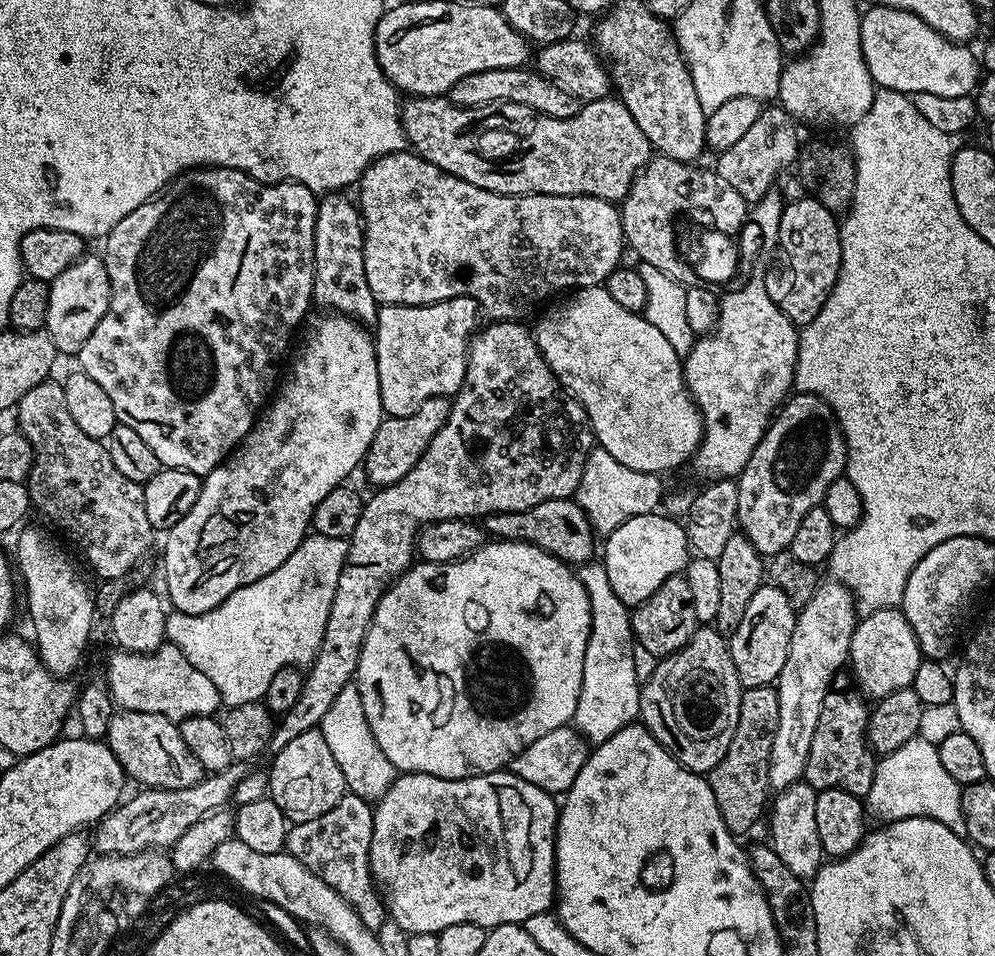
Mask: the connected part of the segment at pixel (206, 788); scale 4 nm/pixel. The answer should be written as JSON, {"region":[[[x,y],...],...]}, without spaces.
{"region":[[[234,762],[226,770],[205,775],[199,783],[188,786],[186,790],[144,788],[137,796],[129,795],[95,825],[95,851],[113,856],[132,856],[135,852],[171,849],[172,844],[178,842],[190,826],[194,826],[194,822],[206,814],[221,811],[227,805],[224,803],[232,800],[232,791],[238,782],[242,782],[242,778],[246,778],[249,770],[247,763]]]}

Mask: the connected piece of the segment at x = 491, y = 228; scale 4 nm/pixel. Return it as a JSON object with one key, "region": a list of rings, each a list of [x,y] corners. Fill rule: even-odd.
{"region":[[[405,150],[391,152],[368,167],[360,175],[358,189],[360,188],[360,200],[358,207],[364,221],[364,269],[366,270],[366,282],[370,282],[370,294],[374,294],[377,305],[405,304],[406,306],[422,306],[433,304],[439,300],[453,300],[459,296],[474,298],[485,313],[492,315],[493,321],[515,320],[523,321],[524,315],[535,304],[543,302],[547,296],[555,292],[567,293],[578,288],[595,288],[603,285],[604,281],[614,269],[621,267],[620,255],[626,252],[624,231],[622,230],[622,218],[620,209],[613,201],[594,198],[593,196],[547,196],[546,194],[530,194],[529,196],[503,196],[490,190],[482,190],[438,166],[434,166],[429,160],[424,160],[416,155],[415,151]]]}

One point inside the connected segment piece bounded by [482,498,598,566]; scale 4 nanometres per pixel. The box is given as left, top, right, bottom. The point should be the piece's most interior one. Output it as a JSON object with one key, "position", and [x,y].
{"position":[560,527]}

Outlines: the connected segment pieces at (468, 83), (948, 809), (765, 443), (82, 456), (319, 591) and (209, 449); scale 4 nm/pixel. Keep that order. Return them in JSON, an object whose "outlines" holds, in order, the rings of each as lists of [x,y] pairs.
{"outlines":[[[[528,66],[478,70],[478,74],[466,74],[466,78],[458,78],[458,82],[454,82],[454,86],[446,96],[452,103],[463,108],[480,108],[483,104],[514,102],[522,106],[530,106],[530,110],[541,112],[550,118],[574,118],[574,114],[578,114],[581,105],[577,96],[566,94],[562,86],[554,86],[554,82],[550,82]]],[[[919,735],[904,742],[898,750],[885,753],[876,763],[874,781],[866,797],[869,809],[883,823],[892,823],[906,817],[928,817],[942,822],[950,830],[965,837],[966,824],[961,810],[962,786],[943,769],[937,744]]],[[[805,392],[789,395],[773,416],[771,424],[764,432],[762,442],[758,442],[754,454],[750,454],[750,462],[746,462],[736,480],[738,488],[736,523],[739,531],[758,549],[761,557],[771,558],[780,551],[791,549],[794,533],[802,523],[802,518],[806,518],[806,514],[810,514],[812,508],[823,505],[826,490],[835,479],[845,475],[847,467],[848,451],[844,435],[828,403],[814,394]]],[[[49,378],[34,386],[34,390],[26,390],[14,409],[14,415],[20,423],[17,424],[18,430],[34,450],[34,466],[26,481],[31,507],[49,516],[80,547],[81,554],[100,575],[101,581],[127,577],[128,571],[147,554],[154,537],[150,518],[146,518],[143,487],[120,473],[118,466],[114,466],[114,458],[110,458],[107,447],[101,441],[90,438],[90,434],[82,434],[70,410],[66,410],[64,385],[59,379]]],[[[309,534],[304,537],[304,541],[266,578],[258,578],[258,582],[242,586],[230,594],[214,610],[206,614],[186,614],[175,610],[169,611],[166,615],[166,626],[164,627],[165,637],[194,666],[194,670],[202,670],[210,682],[220,692],[220,699],[225,705],[231,706],[237,702],[251,704],[259,701],[262,696],[262,680],[259,680],[260,668],[256,663],[260,660],[260,652],[256,648],[248,648],[245,652],[240,652],[240,636],[272,636],[276,635],[276,640],[280,645],[276,652],[280,656],[288,656],[292,652],[292,636],[312,636],[320,637],[326,630],[326,618],[330,614],[330,606],[334,602],[334,590],[338,590],[338,574],[342,574],[344,563],[348,557],[348,540],[342,538],[326,538]]],[[[193,168],[191,172],[181,172],[159,196],[138,206],[138,210],[130,210],[130,214],[126,214],[126,218],[122,218],[122,222],[118,222],[118,226],[108,232],[103,241],[102,259],[110,278],[110,306],[106,314],[102,314],[102,322],[94,326],[94,334],[86,338],[78,354],[78,368],[94,378],[94,382],[98,382],[102,390],[106,390],[110,402],[114,402],[117,421],[130,426],[130,430],[135,430],[146,441],[146,446],[154,450],[154,458],[158,458],[163,467],[181,468],[201,478],[207,476],[235,453],[240,441],[251,430],[265,407],[273,391],[272,383],[280,372],[280,363],[283,362],[284,355],[286,360],[293,347],[292,335],[300,323],[300,327],[305,323],[309,315],[308,304],[313,303],[312,283],[316,269],[314,222],[317,203],[317,193],[295,182],[263,184],[250,178],[250,174],[242,170]]]]}

